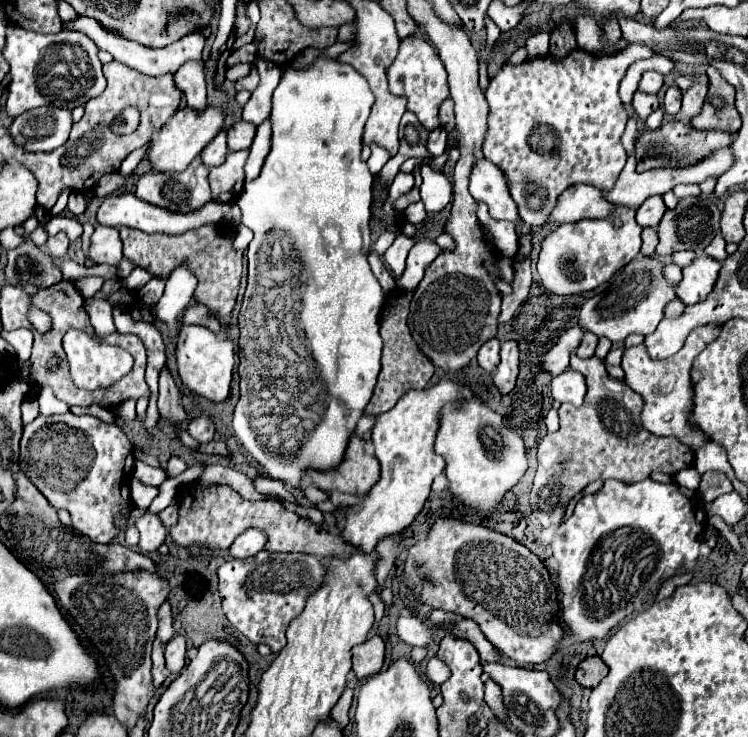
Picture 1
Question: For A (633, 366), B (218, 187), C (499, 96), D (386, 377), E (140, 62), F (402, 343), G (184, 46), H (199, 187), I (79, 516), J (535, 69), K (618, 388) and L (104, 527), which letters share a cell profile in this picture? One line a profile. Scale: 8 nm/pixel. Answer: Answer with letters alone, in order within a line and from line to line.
A
B
C J
D F
E G
H
I L
K

